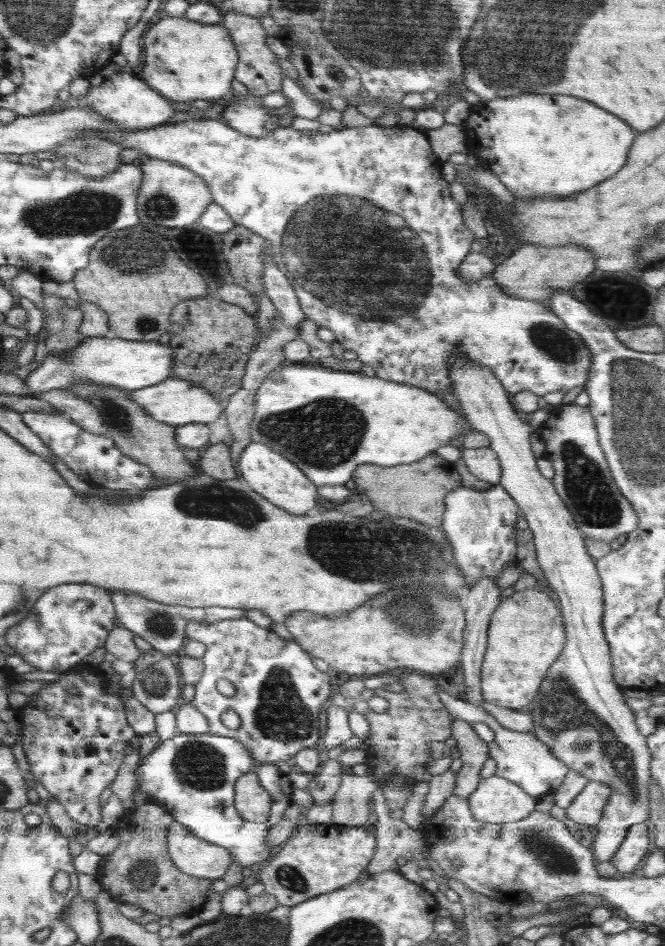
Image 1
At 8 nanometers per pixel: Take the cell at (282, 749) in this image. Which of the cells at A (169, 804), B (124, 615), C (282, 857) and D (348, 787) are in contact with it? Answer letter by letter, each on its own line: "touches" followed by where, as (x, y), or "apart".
A: touches (243, 746)
B: touches (208, 622)
C: apart
D: apart

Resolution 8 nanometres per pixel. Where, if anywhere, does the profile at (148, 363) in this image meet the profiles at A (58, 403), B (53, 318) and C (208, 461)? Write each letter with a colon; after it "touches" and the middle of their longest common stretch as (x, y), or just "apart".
A: touches (48, 391)
B: touches (67, 351)
C: apart

